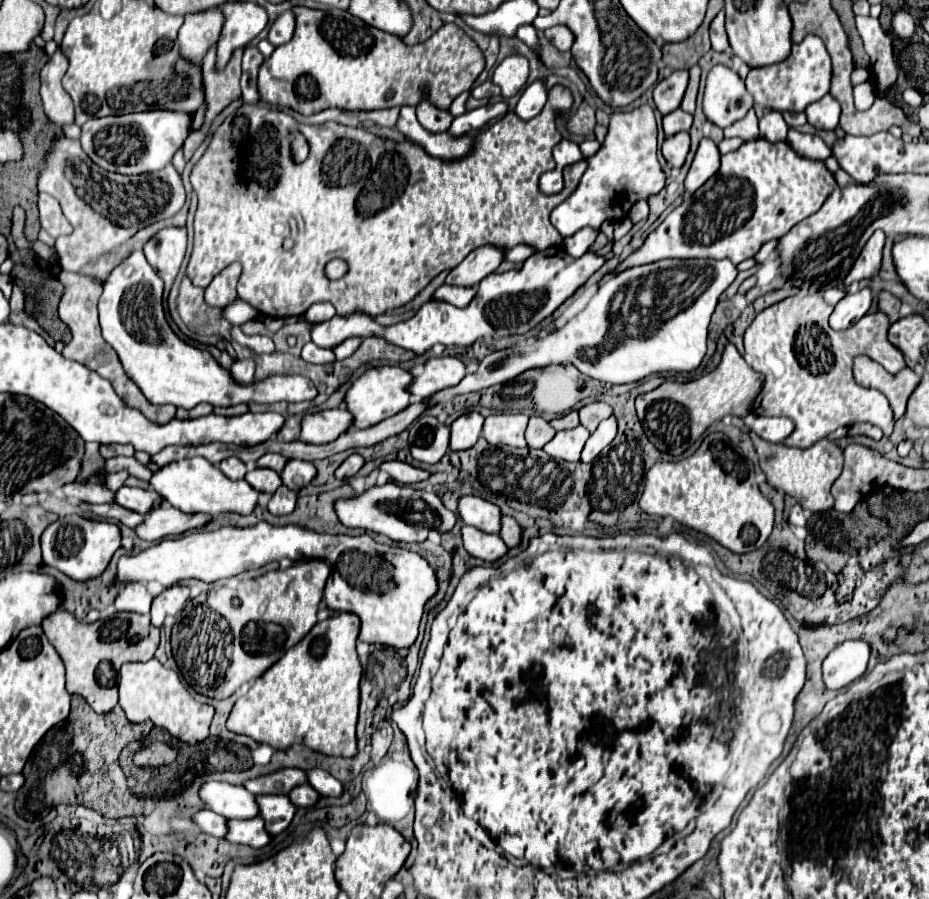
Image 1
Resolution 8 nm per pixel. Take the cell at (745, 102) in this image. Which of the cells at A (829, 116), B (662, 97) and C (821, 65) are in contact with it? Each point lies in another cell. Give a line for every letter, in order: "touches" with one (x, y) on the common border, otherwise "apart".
A: apart
B: apart
C: touches (749, 92)

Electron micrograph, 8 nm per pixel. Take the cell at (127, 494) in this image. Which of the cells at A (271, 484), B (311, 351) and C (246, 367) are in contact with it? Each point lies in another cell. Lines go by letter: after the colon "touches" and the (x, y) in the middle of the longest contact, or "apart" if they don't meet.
A: apart
B: apart
C: apart

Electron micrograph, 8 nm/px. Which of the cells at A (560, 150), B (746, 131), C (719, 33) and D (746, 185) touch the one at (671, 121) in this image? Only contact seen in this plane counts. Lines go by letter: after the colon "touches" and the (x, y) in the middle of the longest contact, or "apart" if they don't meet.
A: apart
B: apart
C: apart
D: apart

